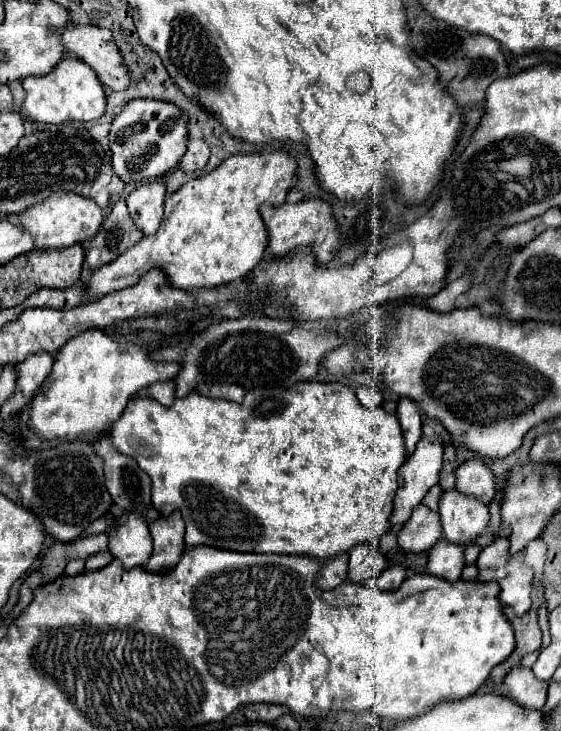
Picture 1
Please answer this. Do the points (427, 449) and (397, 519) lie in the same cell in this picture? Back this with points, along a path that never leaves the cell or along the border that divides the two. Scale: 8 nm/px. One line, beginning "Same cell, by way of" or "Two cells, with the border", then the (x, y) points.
Same cell, by way of (414, 487), (402, 514)

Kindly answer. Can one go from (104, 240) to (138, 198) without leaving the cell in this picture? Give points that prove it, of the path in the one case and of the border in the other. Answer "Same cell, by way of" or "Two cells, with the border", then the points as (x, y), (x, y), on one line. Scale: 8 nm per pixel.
Two cells, with the border (126, 198), (129, 213), (131, 214), (131, 217), (135, 220), (137, 227), (139, 227), (140, 229), (140, 232), (144, 233), (144, 236)

